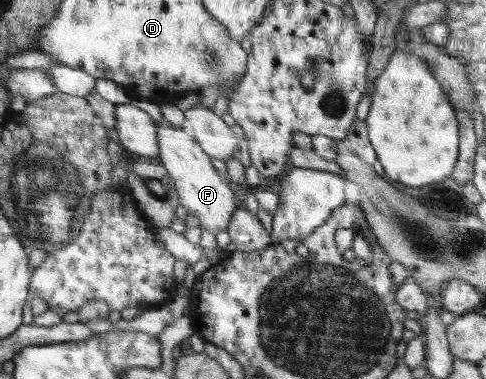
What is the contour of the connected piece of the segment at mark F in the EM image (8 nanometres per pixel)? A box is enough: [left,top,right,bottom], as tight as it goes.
[155,117,237,236]

